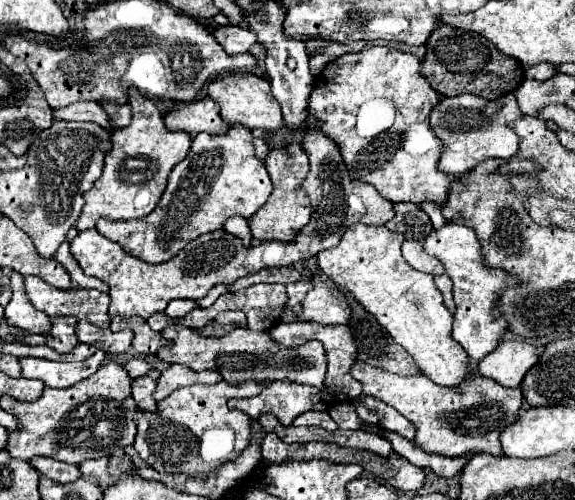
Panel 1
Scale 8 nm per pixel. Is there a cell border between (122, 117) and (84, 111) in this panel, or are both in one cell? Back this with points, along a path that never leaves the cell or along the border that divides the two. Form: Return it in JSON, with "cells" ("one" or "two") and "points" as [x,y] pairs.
{"cells":"two","points":[[101,104],[101,106],[104,108],[104,111],[107,113],[107,118],[110,118],[111,124],[114,128]]}

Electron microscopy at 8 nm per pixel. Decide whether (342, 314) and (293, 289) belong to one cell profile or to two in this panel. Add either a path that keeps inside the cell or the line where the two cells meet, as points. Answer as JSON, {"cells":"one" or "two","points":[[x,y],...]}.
{"cells":"two","points":[[287,306],[290,307],[294,315],[299,315],[300,311],[302,310],[302,305],[304,299],[306,298],[306,295],[314,287]]}

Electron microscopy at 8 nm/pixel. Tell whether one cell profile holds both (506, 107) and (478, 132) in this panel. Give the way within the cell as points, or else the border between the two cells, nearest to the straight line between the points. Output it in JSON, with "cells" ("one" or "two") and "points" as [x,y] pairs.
{"cells":"one","points":[[480,134]]}

